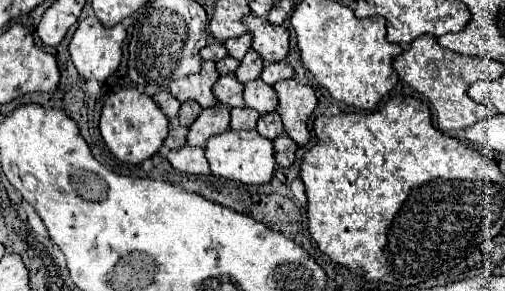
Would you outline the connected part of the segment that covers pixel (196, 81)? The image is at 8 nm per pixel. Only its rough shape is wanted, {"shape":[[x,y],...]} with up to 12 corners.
{"shape":[[215,62],[199,74],[173,80],[169,92],[179,102],[197,100],[201,108],[217,104]]}

